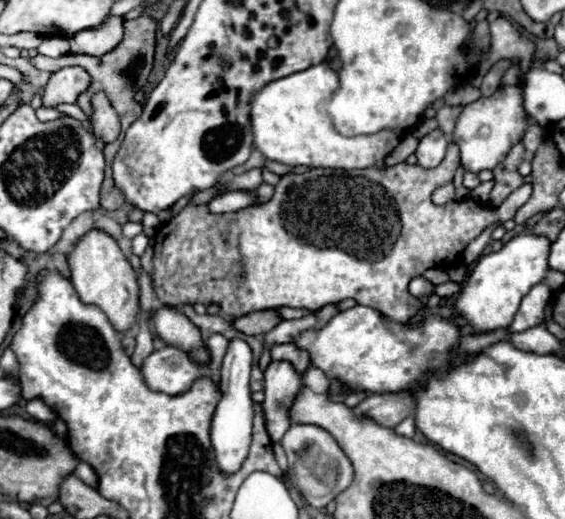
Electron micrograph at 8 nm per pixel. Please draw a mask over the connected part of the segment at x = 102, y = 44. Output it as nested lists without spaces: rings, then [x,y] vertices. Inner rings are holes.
[[[111,17],[97,29],[79,31],[69,39],[71,53],[83,55],[105,55],[113,51],[123,39],[123,19]]]

